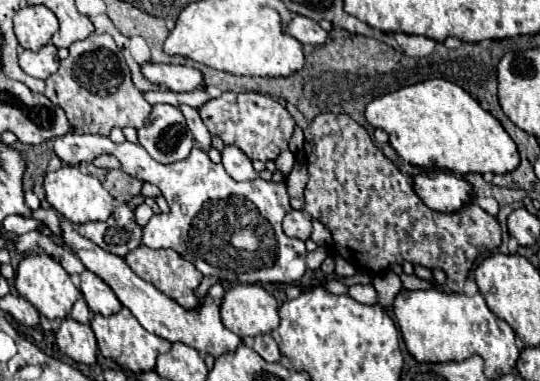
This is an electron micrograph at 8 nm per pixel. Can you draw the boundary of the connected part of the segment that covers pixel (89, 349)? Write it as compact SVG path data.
M63 318L55 332L59 350L81 364L95 364L97 342L89 324L81 324L73 318Z

